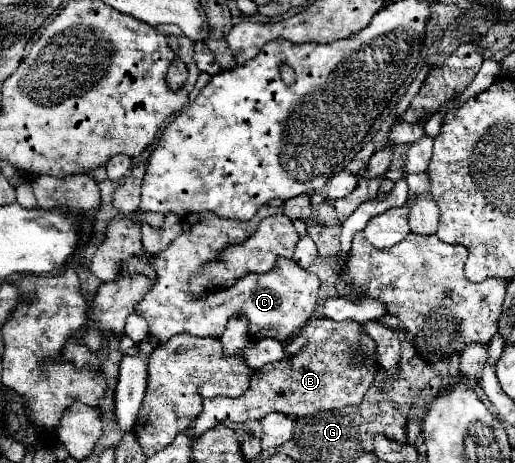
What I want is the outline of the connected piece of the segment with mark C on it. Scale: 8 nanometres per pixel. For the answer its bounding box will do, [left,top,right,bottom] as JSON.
[137,206,319,342]

